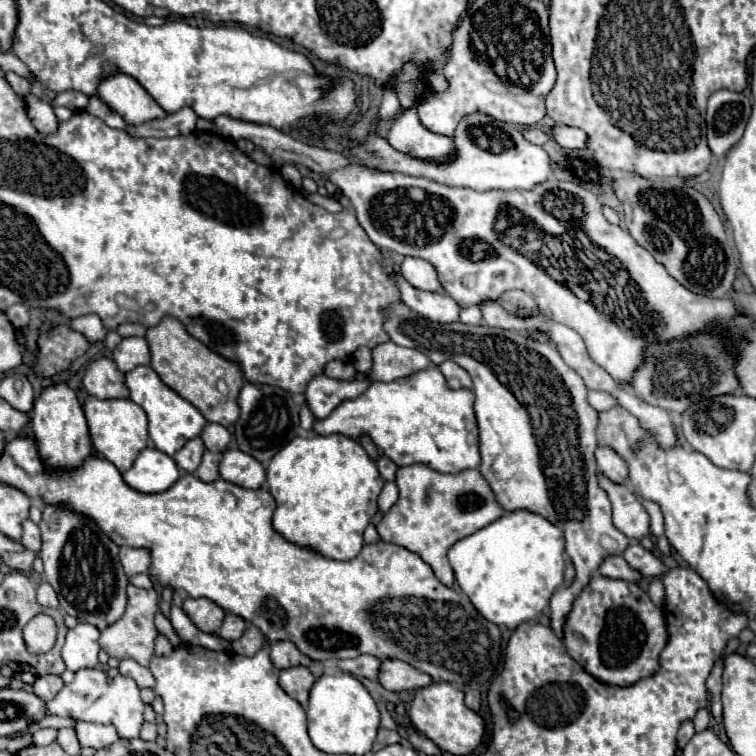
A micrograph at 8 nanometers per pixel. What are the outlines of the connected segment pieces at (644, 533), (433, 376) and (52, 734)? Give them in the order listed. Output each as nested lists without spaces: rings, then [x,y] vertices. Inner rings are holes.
[[[600,475],[600,487],[608,493],[612,501],[612,515],[614,525],[628,537],[628,539],[644,539],[650,537],[650,517],[642,507],[640,499],[626,485],[616,485],[608,477]]]
[[[436,365],[390,383],[370,383],[360,397],[344,401],[326,419],[314,421],[314,431],[318,435],[342,433],[354,439],[366,433],[398,467],[422,463],[438,473],[458,473],[480,465],[474,393],[450,389]]]
[[[38,729],[32,735],[32,745],[50,745],[56,741],[56,729]]]

